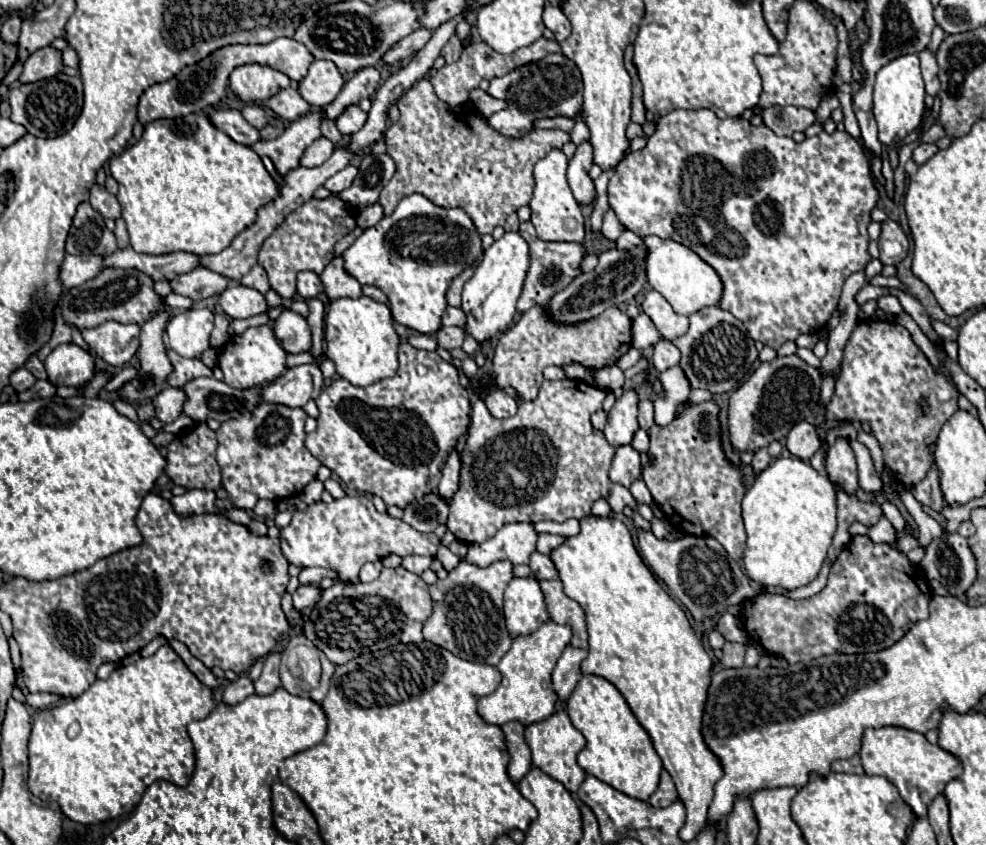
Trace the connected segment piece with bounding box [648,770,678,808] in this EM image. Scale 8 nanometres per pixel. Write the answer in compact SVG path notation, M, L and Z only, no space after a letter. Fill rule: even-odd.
M662 770L662 774L660 774L660 786L658 786L658 790L650 796L648 802L650 802L652 806L656 806L656 808L666 808L666 806L670 806L676 798L678 798L676 786L674 786L670 774L668 774L666 770Z

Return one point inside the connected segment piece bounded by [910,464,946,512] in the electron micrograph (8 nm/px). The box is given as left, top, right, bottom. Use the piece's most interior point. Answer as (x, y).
(927, 492)

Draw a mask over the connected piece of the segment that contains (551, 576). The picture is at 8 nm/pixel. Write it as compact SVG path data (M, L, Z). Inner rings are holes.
M534 552L530 556L530 568L536 580L558 580L558 572L550 560L550 556L544 556L540 552Z

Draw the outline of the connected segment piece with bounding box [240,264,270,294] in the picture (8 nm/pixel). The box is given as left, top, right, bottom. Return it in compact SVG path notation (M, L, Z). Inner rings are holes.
M256 264L246 276L240 278L240 284L242 284L242 286L248 286L248 288L254 288L254 290L258 290L260 294L266 294L266 292L270 290L268 276L266 276L264 268L258 266L258 264Z

